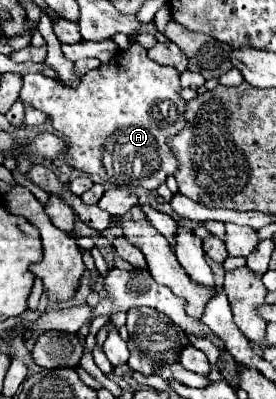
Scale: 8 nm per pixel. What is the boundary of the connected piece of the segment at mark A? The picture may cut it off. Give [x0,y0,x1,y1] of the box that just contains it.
[20,32,184,190]

